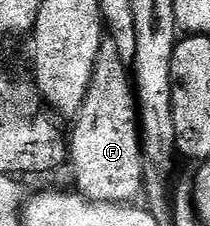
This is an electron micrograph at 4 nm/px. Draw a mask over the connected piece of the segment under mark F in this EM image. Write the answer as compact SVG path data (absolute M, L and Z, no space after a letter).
M105 39L100 44L86 97L82 99L82 107L78 107L71 125L72 133L70 129L67 143L70 150L70 166L72 165L72 173L76 176L75 188L89 201L131 202L131 197L141 192L146 162L140 136L134 81L130 76L129 66L122 59L122 55L118 55L116 45L111 39Z

